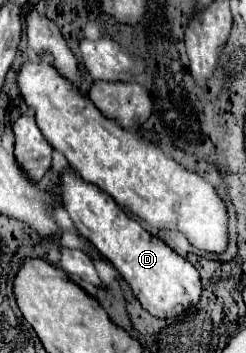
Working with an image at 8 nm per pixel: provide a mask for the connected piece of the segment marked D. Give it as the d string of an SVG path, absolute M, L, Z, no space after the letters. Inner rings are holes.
M66 169L60 175L60 197L76 231L118 269L148 313L156 317L174 317L182 309L198 303L202 291L198 271L184 257L174 253L162 239L150 235L140 223L130 219L110 195L80 179L80 175L72 169ZM74 193L78 193L78 209L74 209Z

